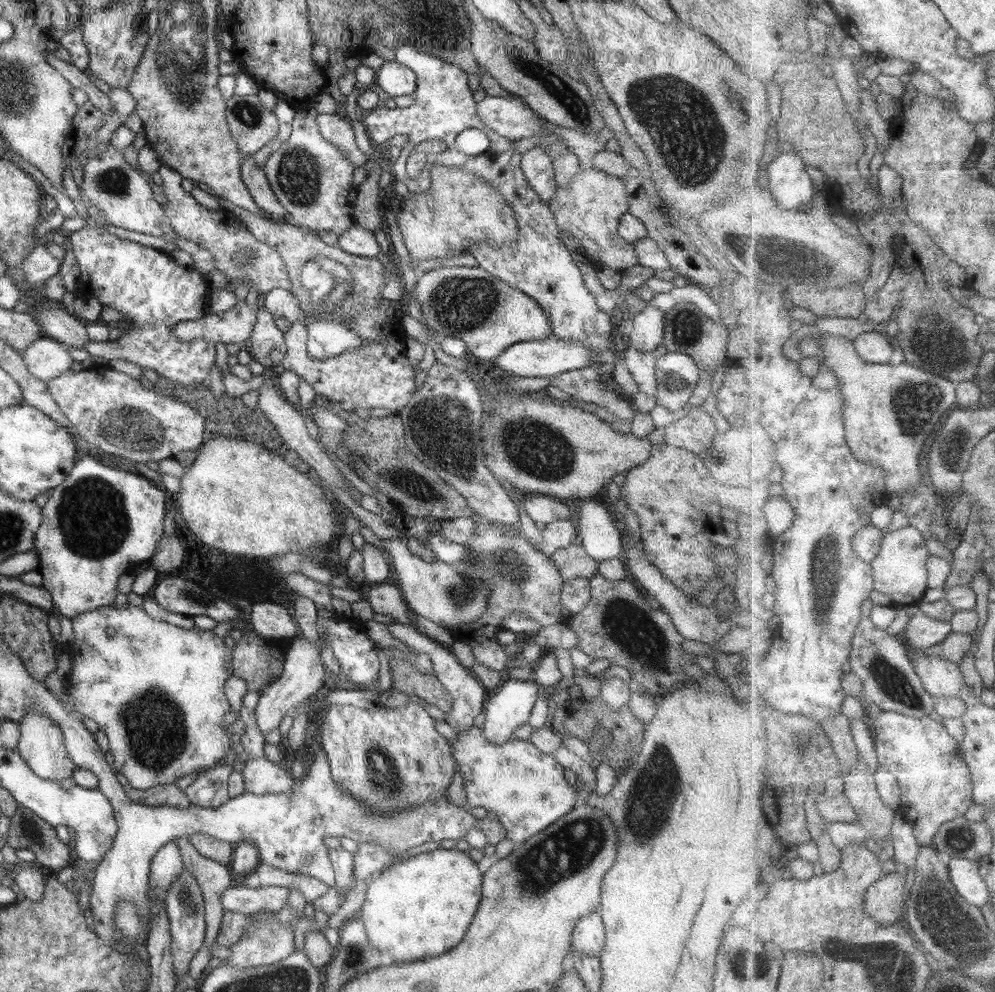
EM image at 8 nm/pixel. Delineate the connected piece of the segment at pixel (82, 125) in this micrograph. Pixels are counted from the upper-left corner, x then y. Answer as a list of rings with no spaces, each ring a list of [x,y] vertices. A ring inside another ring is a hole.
[[[86,101],[74,114],[66,144],[70,151],[67,162],[78,186],[82,185],[84,166],[88,160],[110,146],[112,133],[122,125],[124,119],[125,116],[116,109],[104,113],[90,101]]]

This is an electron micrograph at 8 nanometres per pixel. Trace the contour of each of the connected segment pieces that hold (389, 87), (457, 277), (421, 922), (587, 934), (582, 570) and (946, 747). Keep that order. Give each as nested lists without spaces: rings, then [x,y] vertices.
[[[395,61],[384,62],[375,73],[374,88],[385,97],[413,96],[417,88],[417,77],[410,67]]]
[[[455,264],[418,274],[414,295],[420,303],[425,324],[441,336],[453,336],[463,340],[469,353],[482,360],[495,360],[509,346],[520,341],[542,340],[552,335],[552,325],[548,323],[546,312],[524,292],[512,288],[504,281],[492,276],[480,267]]]
[[[438,847],[394,863],[369,879],[365,901],[357,916],[364,922],[370,944],[386,954],[389,962],[402,964],[433,958],[452,950],[464,938],[482,898],[482,883],[483,874],[478,864],[465,852]]]
[[[599,910],[578,920],[572,932],[571,952],[599,956],[606,940],[605,924]]]
[[[582,545],[560,548],[550,556],[565,582],[577,577],[590,580],[599,573],[599,563],[586,555]]]
[[[883,711],[875,723],[875,737],[881,766],[898,776],[903,791],[903,808],[913,819],[922,845],[934,845],[946,822],[966,817],[975,803],[971,765],[958,742],[942,722],[930,716],[916,718],[902,712]]]

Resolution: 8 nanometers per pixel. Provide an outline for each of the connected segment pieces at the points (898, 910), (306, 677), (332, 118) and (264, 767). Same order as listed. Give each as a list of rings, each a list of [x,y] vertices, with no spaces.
[[[890,873],[870,887],[867,894],[867,914],[892,926],[906,912],[906,874]]]
[[[301,635],[291,642],[283,660],[282,674],[262,691],[255,708],[256,725],[260,727],[264,736],[278,728],[282,718],[291,713],[296,705],[308,698],[320,696],[325,691],[325,672],[326,668],[324,668],[324,660],[322,660],[321,656],[321,647]]]
[[[341,113],[319,114],[317,125],[324,140],[336,146],[354,168],[366,167],[367,157],[356,145],[351,119]]]
[[[266,756],[248,759],[241,773],[244,775],[245,791],[249,793],[260,796],[292,791],[294,778],[289,768],[270,761]]]

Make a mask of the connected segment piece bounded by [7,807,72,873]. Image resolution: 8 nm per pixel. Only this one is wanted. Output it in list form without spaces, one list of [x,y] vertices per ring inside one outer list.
[[[20,807],[11,818],[7,842],[14,849],[32,850],[36,864],[49,873],[71,865],[72,847],[58,839],[55,827],[27,808]]]

